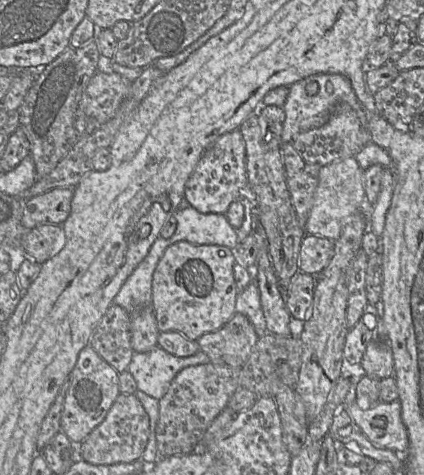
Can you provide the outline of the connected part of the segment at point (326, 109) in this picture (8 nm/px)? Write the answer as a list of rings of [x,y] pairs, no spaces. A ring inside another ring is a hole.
[[[319,73],[297,81],[288,87],[288,94],[283,108],[286,119],[282,130],[283,142],[291,142],[292,137],[302,131],[316,129],[323,126],[329,119],[338,103],[347,103],[357,113],[361,123],[367,126],[366,112],[358,100],[351,83],[347,77],[334,73]],[[308,82],[318,83],[318,92],[310,96],[305,87]]]

